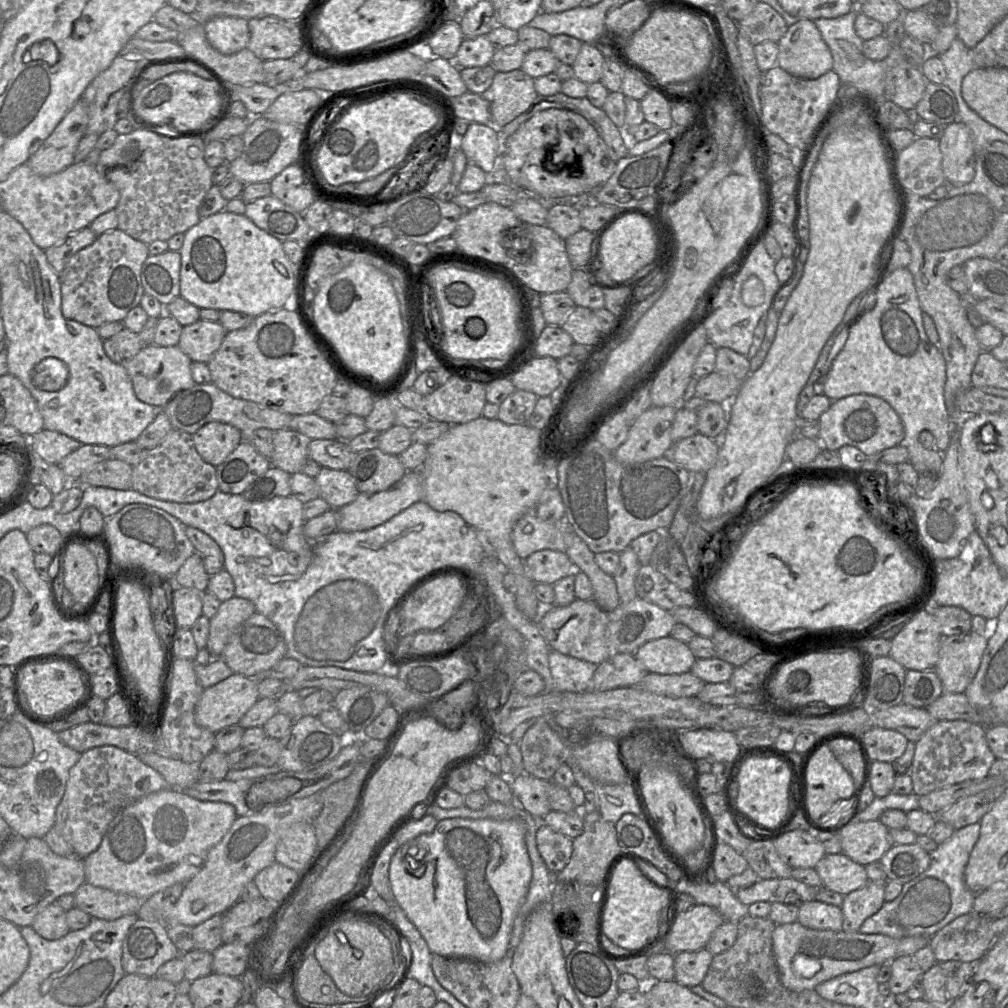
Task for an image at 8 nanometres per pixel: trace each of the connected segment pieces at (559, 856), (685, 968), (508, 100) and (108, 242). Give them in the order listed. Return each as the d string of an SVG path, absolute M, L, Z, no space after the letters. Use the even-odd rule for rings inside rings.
M539 820L536 832L537 849L548 869L558 873L568 864L573 852L573 839L554 831Z
M706 948L674 955L674 980L686 987L701 985L714 955Z
M515 69L496 72L491 86L481 96L490 104L491 124L502 128L528 110L538 93L534 78Z
M114 229L98 236L91 245L73 255L59 274L63 316L94 328L107 322L123 321L132 308L140 305L144 295L141 271L149 255L145 243L130 237L122 230Z

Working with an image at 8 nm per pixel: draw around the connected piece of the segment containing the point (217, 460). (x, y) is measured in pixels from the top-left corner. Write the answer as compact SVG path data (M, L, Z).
M212 421L192 434L192 439L202 459L217 467L243 441L243 435L233 425Z

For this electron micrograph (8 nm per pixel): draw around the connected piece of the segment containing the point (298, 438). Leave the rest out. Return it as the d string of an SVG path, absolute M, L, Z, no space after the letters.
M280 429L273 433L274 451L270 458L272 466L291 474L298 473L308 458L311 439L293 429Z

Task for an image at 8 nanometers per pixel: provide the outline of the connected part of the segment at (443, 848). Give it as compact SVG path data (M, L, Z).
M448 818L438 821L435 829L428 834L421 834L400 846L389 865L389 881L393 894L407 918L415 925L425 939L429 950L445 957L459 957L490 963L501 960L510 954L509 939L513 921L524 903L532 879L532 864L525 842L525 824L521 819L495 820Z

